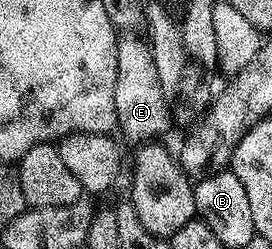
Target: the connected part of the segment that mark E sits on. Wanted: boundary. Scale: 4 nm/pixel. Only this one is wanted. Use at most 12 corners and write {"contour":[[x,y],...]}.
{"contour":[[144,37],[117,43],[116,129],[149,144],[171,103]]}

